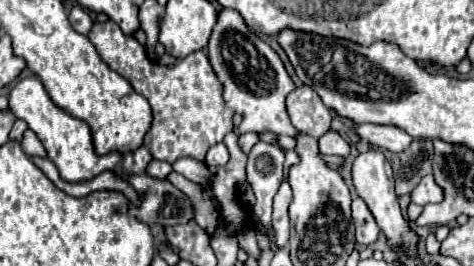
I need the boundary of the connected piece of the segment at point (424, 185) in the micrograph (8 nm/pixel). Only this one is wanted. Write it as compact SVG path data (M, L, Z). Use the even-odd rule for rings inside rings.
M426 175L421 178L421 184L417 184L417 188L411 192L411 202L425 206L429 202L441 202L443 200L443 190L435 184L433 175Z

